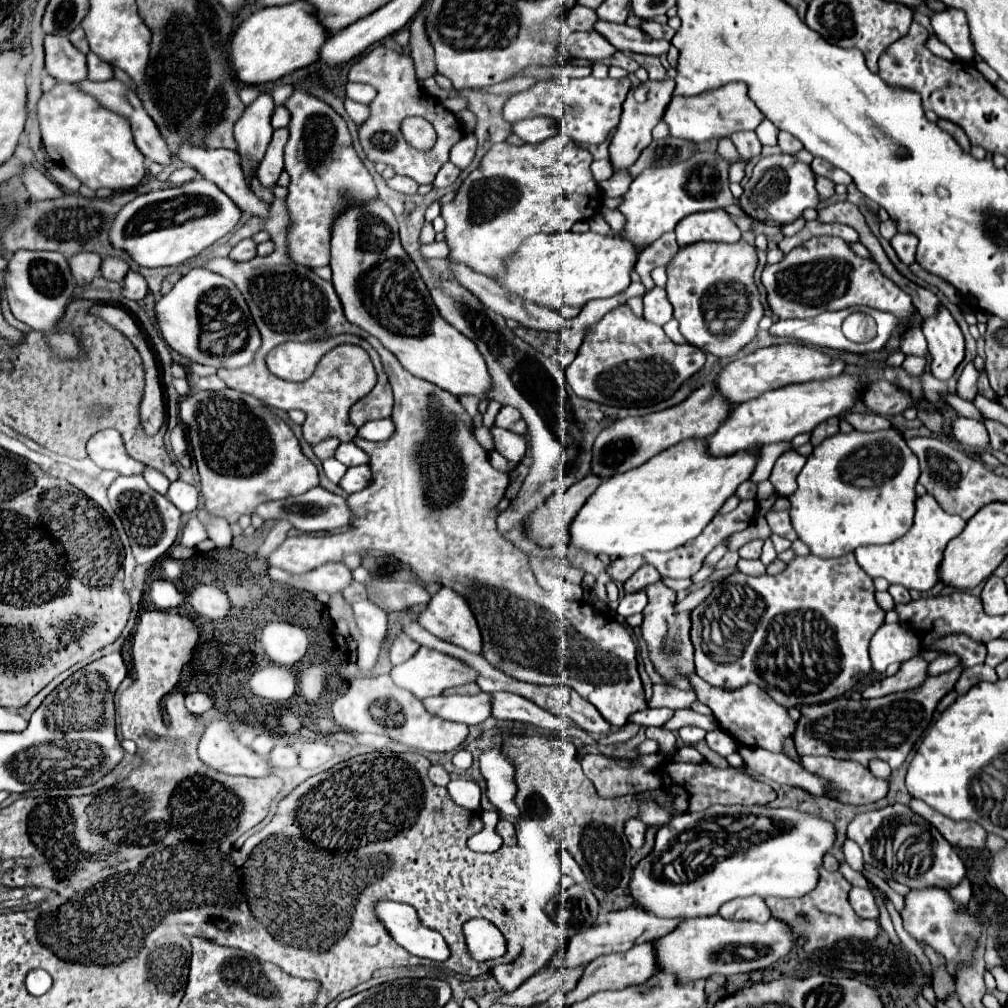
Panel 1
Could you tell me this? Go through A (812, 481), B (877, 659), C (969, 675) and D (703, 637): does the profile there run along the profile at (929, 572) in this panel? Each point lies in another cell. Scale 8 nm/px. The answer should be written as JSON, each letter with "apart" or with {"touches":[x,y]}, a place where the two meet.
{"A":{"touches":[898,538]},"B":"apart","C":"apart","D":{"touches":[860,566]}}

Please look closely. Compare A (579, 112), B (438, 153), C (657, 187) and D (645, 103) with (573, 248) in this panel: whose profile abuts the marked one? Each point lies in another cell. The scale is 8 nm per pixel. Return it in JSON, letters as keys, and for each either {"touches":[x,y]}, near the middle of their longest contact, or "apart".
{"A":"apart","B":"apart","C":{"touches":[630,241]},"D":"apart"}

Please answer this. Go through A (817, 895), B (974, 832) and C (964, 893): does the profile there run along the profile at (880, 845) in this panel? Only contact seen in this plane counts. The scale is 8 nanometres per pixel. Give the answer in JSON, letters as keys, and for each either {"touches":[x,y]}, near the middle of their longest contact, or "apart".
{"A":"apart","B":{"touches":[932,825]},"C":{"touches":[957,883]}}

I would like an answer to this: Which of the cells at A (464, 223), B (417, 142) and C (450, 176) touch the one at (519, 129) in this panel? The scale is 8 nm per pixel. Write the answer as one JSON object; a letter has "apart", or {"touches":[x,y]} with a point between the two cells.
{"A":{"touches":[543,141]},"B":"apart","C":"apart"}

